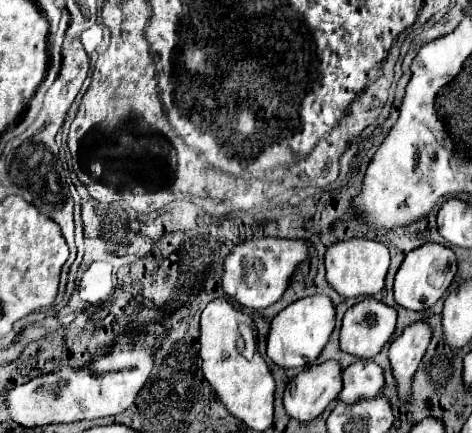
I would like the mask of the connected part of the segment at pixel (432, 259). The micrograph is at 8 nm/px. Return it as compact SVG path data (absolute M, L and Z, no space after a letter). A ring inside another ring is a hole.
M438 243L422 245L410 251L404 263L400 265L394 279L394 301L408 311L430 309L446 293L454 275L456 275L456 257L448 247L438 245Z

